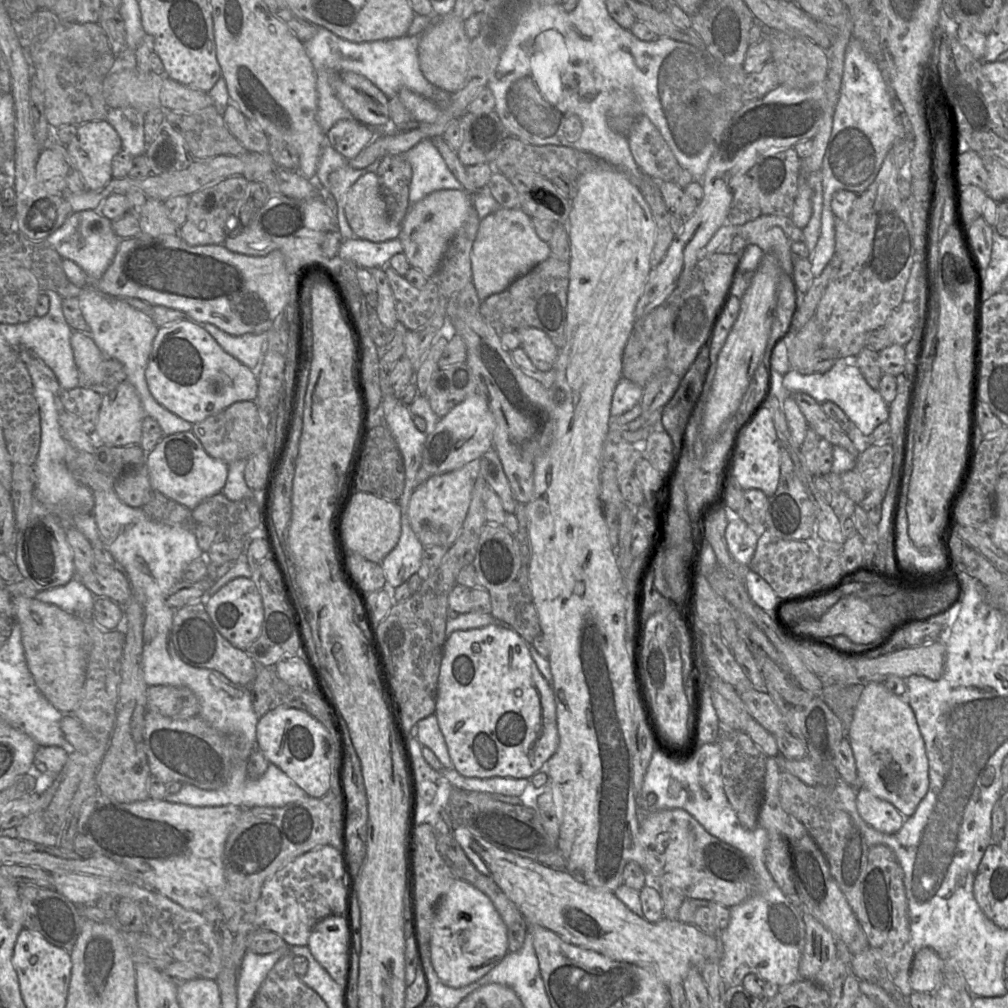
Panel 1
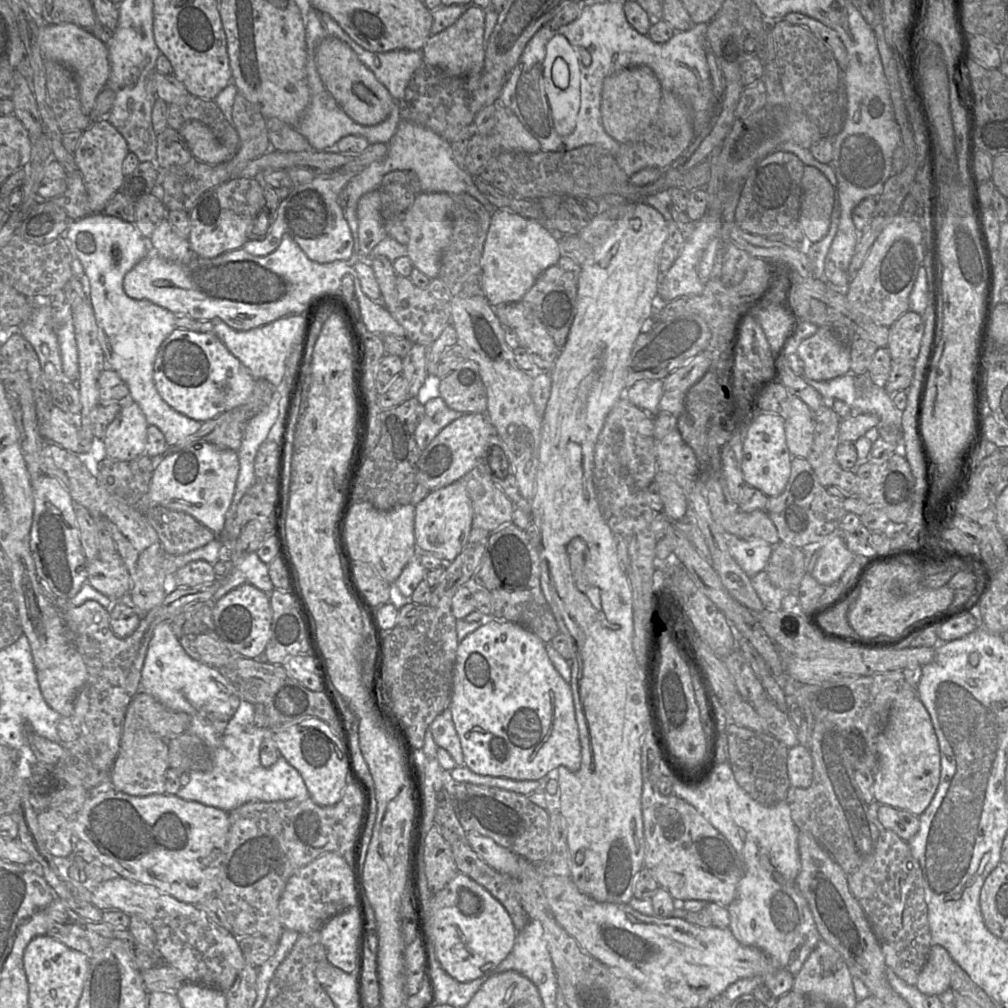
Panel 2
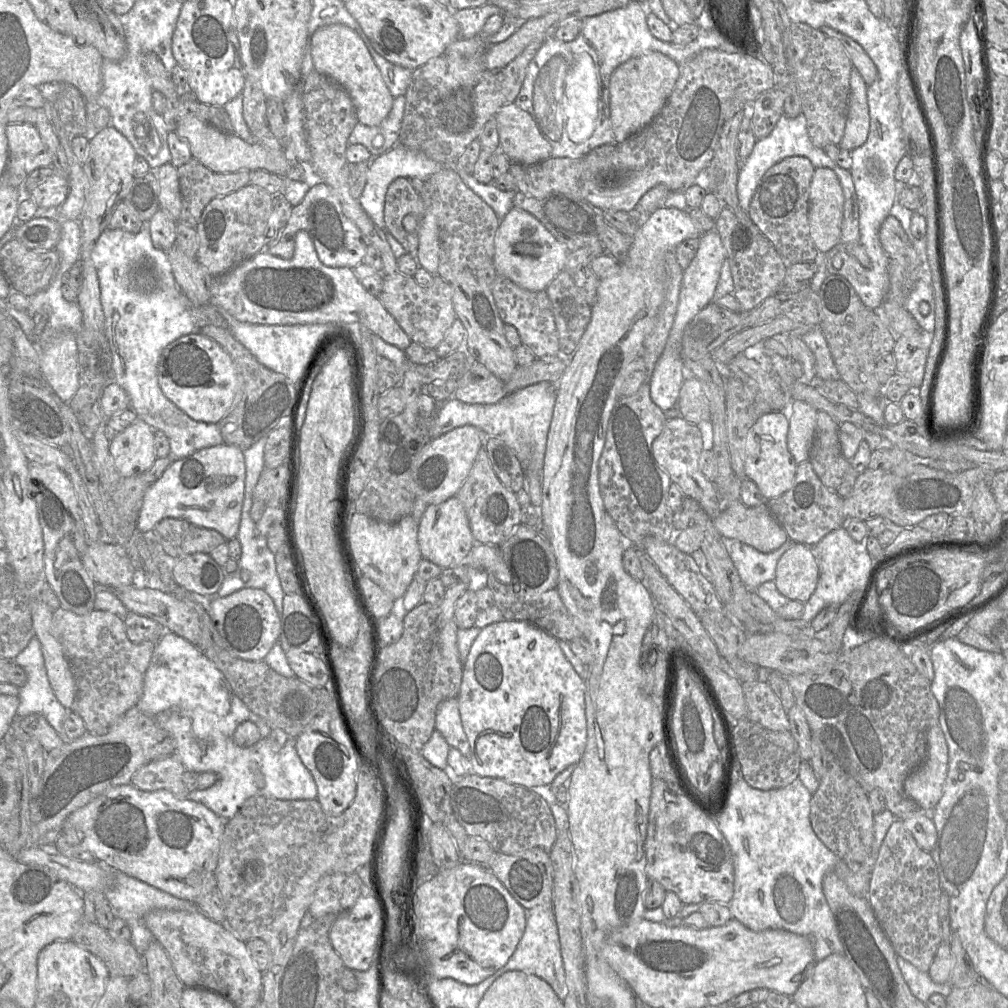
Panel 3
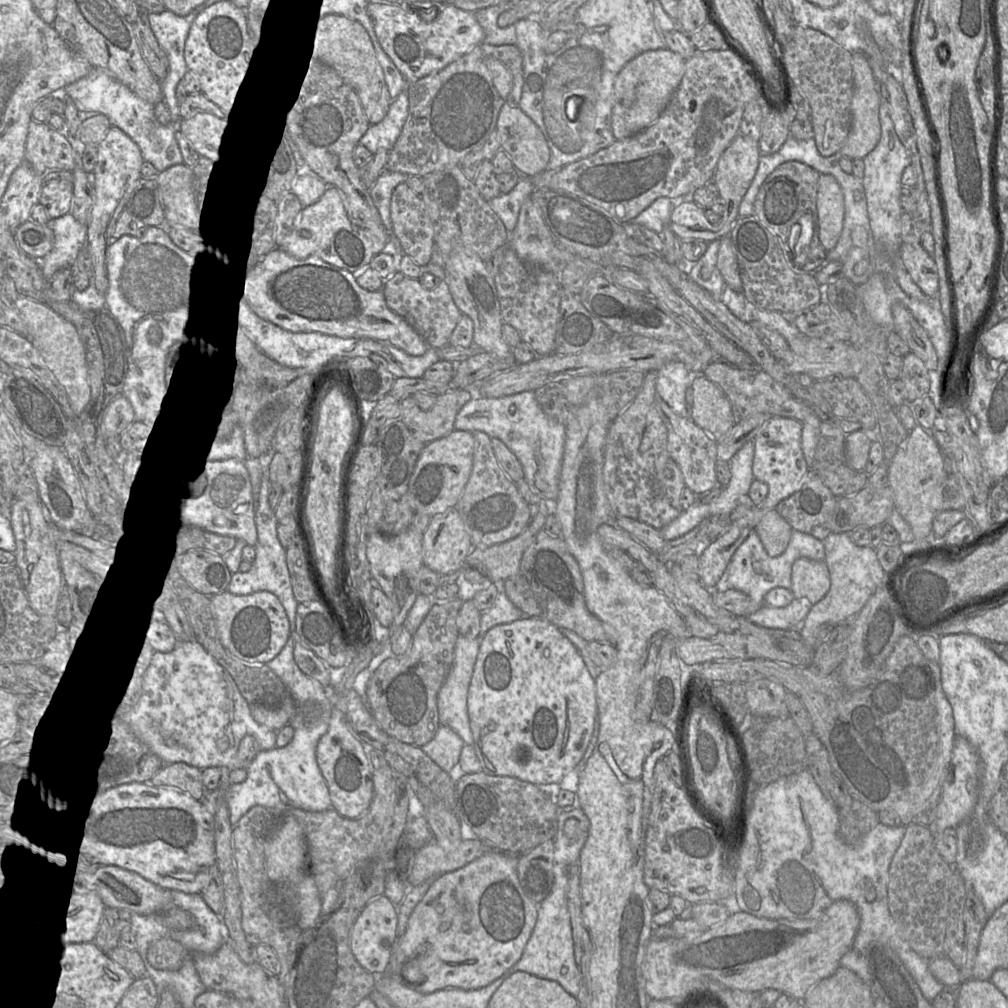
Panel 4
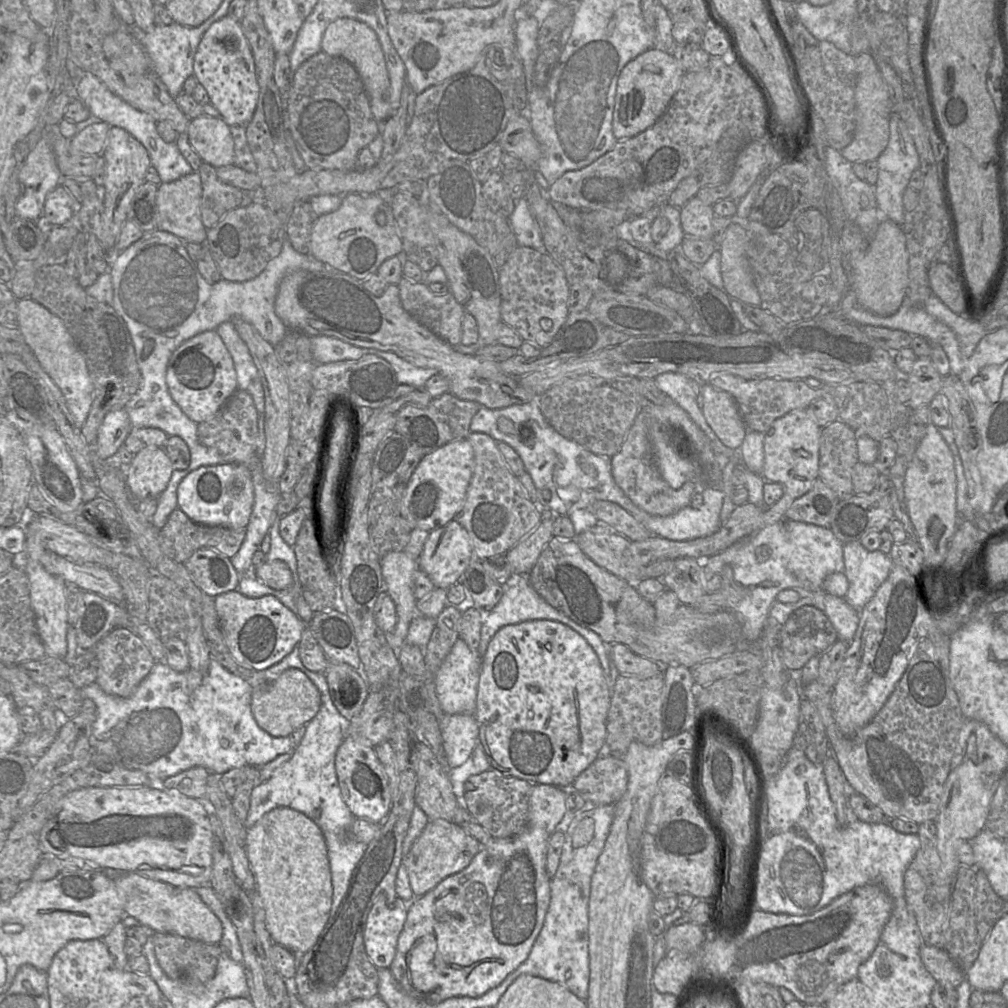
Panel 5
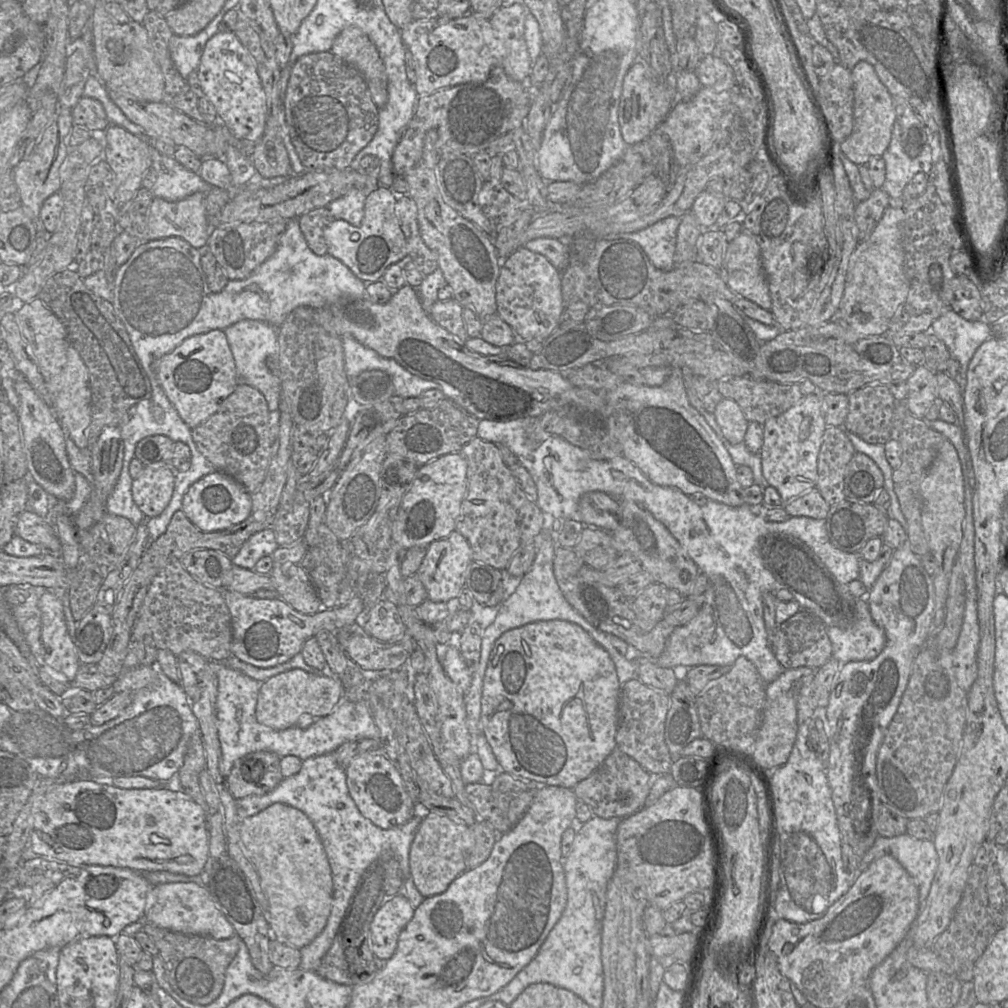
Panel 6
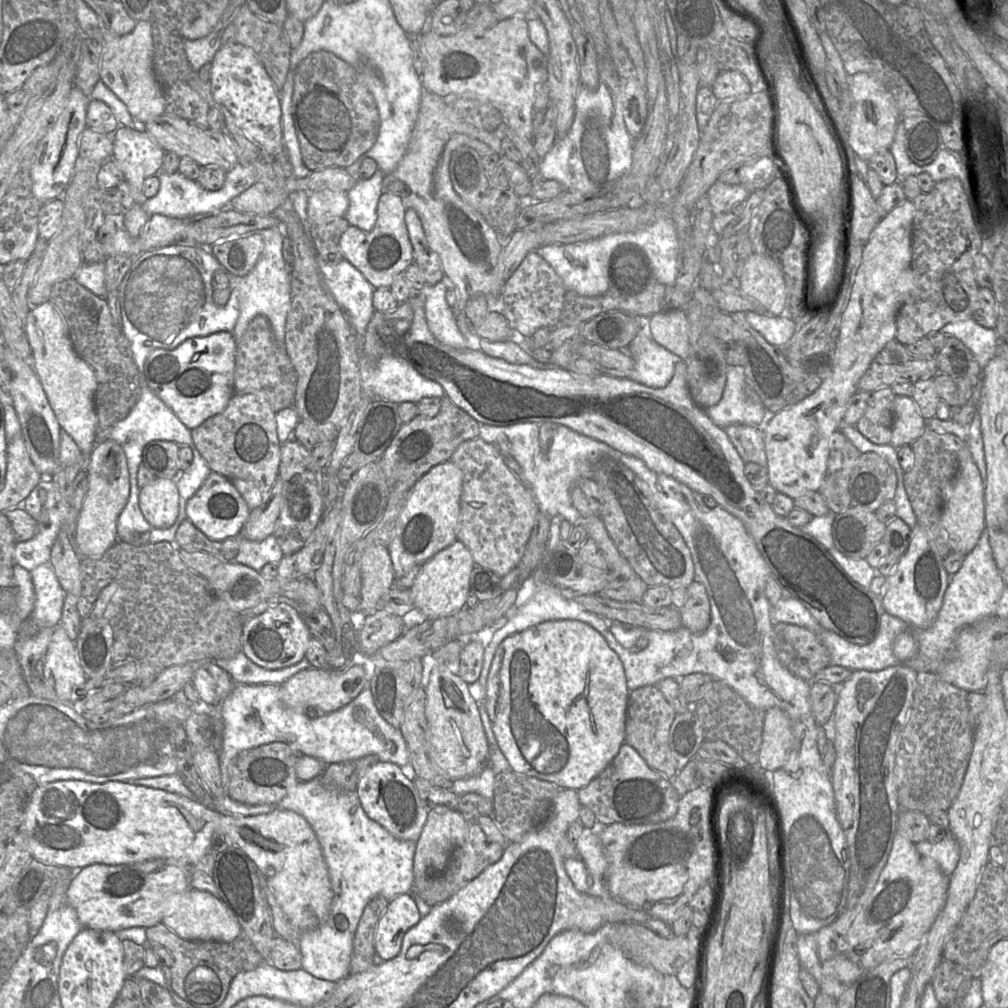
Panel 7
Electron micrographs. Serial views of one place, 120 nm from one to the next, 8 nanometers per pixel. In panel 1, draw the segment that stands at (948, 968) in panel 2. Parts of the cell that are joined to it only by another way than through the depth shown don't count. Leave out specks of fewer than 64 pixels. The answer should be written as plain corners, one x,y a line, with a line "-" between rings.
931,948
916,952
909,983
914,992
934,993
944,980
944,960

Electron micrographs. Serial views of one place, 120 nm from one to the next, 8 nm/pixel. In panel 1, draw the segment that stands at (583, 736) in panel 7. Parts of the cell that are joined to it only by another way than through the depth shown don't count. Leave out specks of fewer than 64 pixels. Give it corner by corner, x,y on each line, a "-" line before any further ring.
508,624
458,630
447,636
434,715
453,768
462,776
530,779
556,751
559,737
553,689
537,668
529,648
530,644

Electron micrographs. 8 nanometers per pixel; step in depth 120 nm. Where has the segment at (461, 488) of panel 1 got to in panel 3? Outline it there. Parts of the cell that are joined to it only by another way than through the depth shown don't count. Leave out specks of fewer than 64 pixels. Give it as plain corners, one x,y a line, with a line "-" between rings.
456,496
440,504
429,505
418,524
418,543
422,558
441,569
461,564
475,544
465,508

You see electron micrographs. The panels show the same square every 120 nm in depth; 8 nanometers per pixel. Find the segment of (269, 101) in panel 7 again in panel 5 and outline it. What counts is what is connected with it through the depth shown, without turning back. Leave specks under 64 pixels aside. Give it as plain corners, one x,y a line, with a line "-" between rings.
226,15
209,27
197,48
193,69
193,75
207,91
210,103
229,126
246,126
251,121
260,87
254,57
240,21

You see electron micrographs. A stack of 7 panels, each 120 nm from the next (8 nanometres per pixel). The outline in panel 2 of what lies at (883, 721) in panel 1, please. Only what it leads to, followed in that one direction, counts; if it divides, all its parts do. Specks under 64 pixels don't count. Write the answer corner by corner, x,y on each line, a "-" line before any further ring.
900,691
893,700
888,722
879,735
878,765
872,792
881,805
920,816
931,803
940,782
941,754
929,712
912,691

